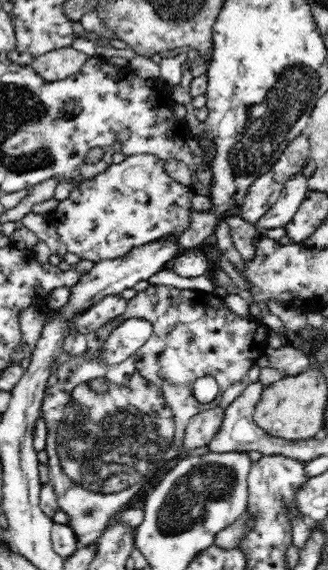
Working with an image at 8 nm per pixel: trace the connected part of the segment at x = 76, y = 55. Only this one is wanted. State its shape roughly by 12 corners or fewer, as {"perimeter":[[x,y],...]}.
{"perimeter":[[72,47],[32,61],[42,79],[60,82],[80,71],[89,56]]}

